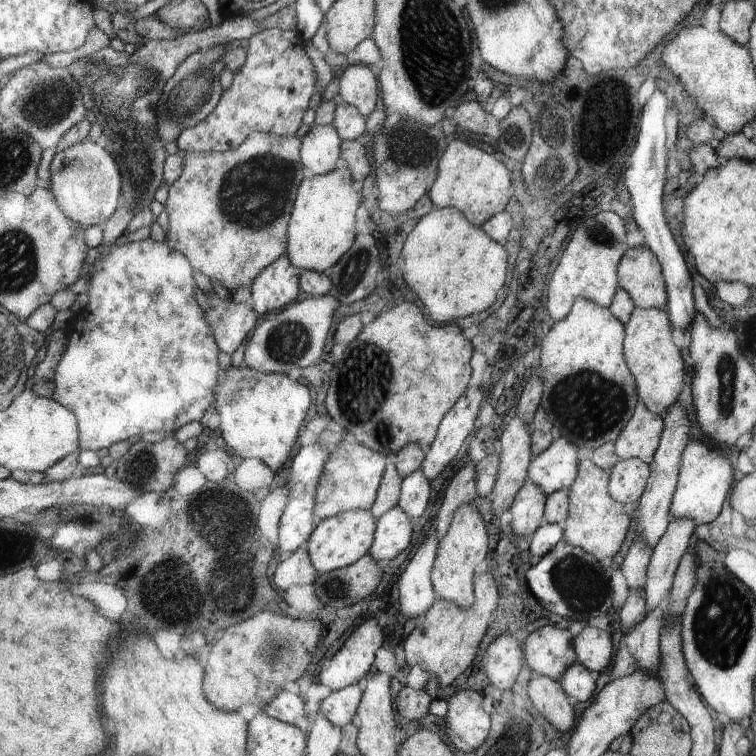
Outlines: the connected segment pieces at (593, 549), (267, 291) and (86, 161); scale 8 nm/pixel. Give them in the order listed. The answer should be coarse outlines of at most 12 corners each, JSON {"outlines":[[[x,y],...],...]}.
{"outlines":[[[579,460],[563,542],[603,562],[629,518],[603,468]],[[285,254],[251,288],[261,314],[295,304],[301,270]],[[103,142],[61,148],[51,190],[81,226],[121,208],[123,170]]]}

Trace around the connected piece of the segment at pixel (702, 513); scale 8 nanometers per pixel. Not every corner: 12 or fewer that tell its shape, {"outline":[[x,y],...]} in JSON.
{"outline":[[717,448],[679,454],[671,520],[711,524],[731,486]]}

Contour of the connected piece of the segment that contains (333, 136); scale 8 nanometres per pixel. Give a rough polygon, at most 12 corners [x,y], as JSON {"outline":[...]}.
{"outline":[[335,126],[303,136],[301,158],[315,176],[343,166]]}

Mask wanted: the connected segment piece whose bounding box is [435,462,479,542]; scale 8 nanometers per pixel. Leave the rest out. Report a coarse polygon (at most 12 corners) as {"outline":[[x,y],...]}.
{"outline":[[469,462],[447,486],[437,536],[449,536],[461,506],[479,498],[477,464]]}

